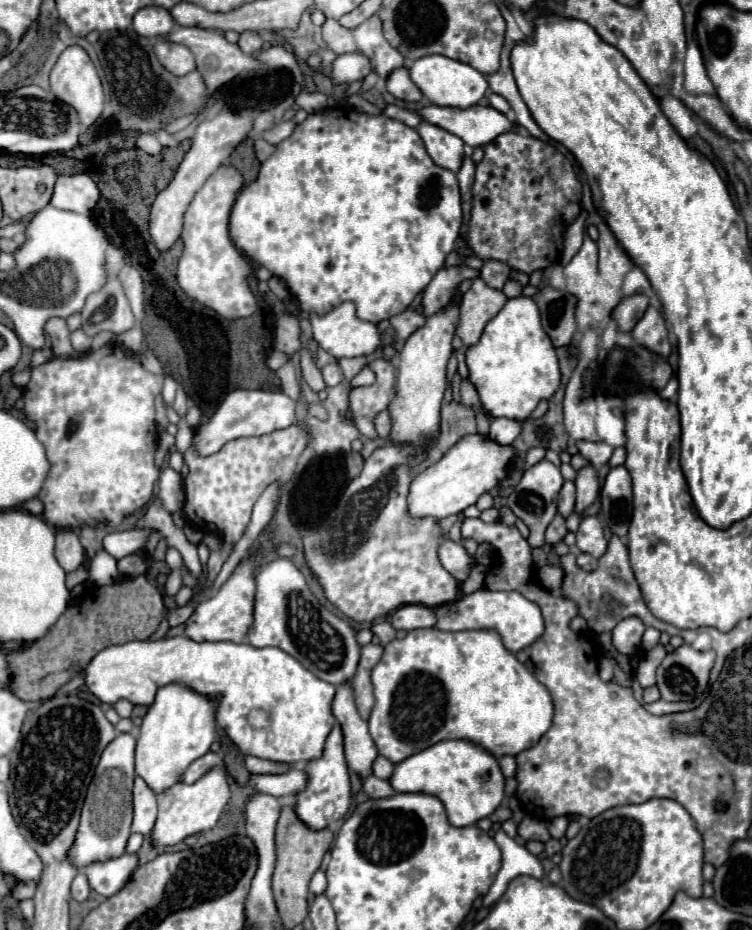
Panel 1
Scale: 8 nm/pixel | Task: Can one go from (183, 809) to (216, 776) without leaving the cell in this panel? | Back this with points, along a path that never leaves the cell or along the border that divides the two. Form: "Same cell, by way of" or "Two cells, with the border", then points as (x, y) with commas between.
Same cell, by way of (200, 796)

